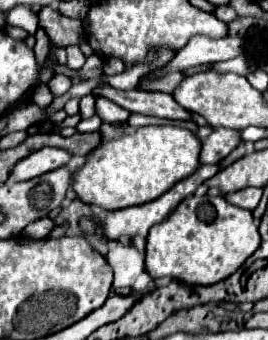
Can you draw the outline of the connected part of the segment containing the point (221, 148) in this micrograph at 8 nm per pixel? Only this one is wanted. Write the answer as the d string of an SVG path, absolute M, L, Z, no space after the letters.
M215 129L201 147L201 163L219 163L227 157L237 145L241 145L241 131L239 129Z

